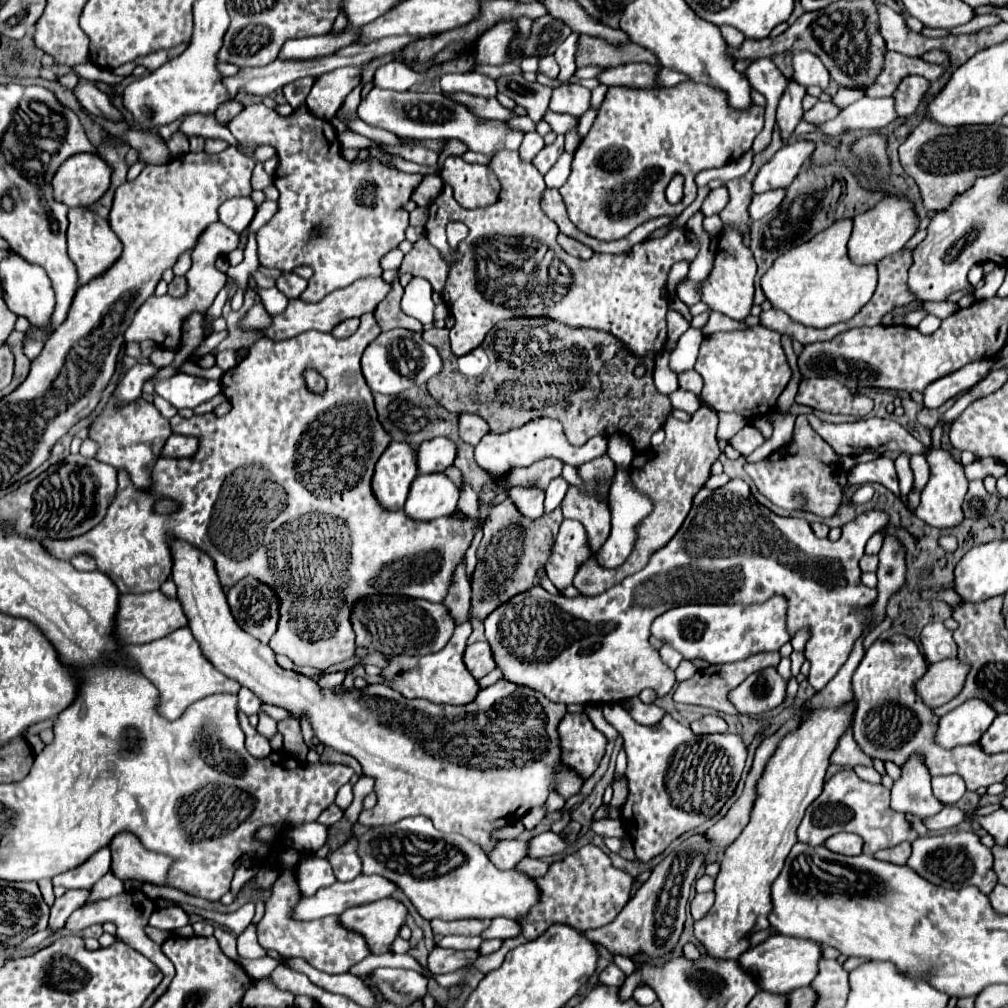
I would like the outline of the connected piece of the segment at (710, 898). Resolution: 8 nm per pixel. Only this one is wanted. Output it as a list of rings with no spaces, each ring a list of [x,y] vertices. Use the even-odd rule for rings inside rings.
[[[706,892],[706,894],[696,894],[694,900],[690,902],[690,912],[694,920],[700,920],[708,914],[708,910],[714,904],[714,892]]]

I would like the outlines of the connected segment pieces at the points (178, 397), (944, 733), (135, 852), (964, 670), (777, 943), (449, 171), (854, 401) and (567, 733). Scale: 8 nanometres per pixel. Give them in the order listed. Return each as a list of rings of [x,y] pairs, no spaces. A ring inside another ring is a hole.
[[[174,374],[166,380],[154,382],[154,392],[168,400],[172,406],[178,404],[178,410],[196,408],[198,404],[220,394],[220,382],[188,374]]]
[[[966,700],[964,704],[960,704],[958,708],[940,718],[936,742],[942,744],[942,748],[978,742],[994,718],[996,712],[990,710],[990,706],[984,700]]]
[[[118,834],[110,844],[112,872],[120,880],[166,886],[172,858],[148,850],[134,834]]]
[[[948,658],[930,664],[926,676],[918,680],[916,690],[928,706],[932,708],[942,706],[960,694],[968,672],[970,672],[970,664],[960,662],[958,658]]]
[[[774,934],[766,942],[750,948],[738,962],[744,970],[756,976],[758,986],[762,990],[770,990],[774,994],[790,994],[796,988],[812,984],[818,976],[818,960],[822,958],[822,946],[804,938],[790,938]]]
[[[450,156],[440,176],[452,186],[454,198],[464,208],[484,208],[498,200],[501,185],[488,164],[468,164],[458,156]]]
[[[832,378],[802,380],[796,402],[828,414],[852,414],[862,418],[874,408],[874,402],[868,396],[856,396],[844,384]]]
[[[574,712],[566,714],[558,724],[560,736],[560,762],[554,768],[556,772],[562,768],[574,770],[582,780],[590,778],[600,764],[606,748],[606,736],[594,728],[586,714]]]

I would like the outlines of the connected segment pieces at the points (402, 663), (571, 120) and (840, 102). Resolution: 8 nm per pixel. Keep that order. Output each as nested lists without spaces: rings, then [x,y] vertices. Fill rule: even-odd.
[[[466,620],[454,630],[454,636],[446,644],[444,650],[428,656],[396,656],[390,660],[388,668],[382,670],[382,676],[390,680],[390,686],[398,690],[404,698],[426,698],[434,704],[470,704],[480,692],[478,682],[464,666],[464,648],[466,640],[472,634],[472,622]]]
[[[548,110],[542,120],[546,120],[550,124],[550,128],[556,132],[556,134],[564,134],[566,130],[570,128],[576,128],[578,126],[578,118],[576,116],[570,116],[570,114],[556,114],[552,110]]]
[[[838,90],[838,94],[832,98],[832,102],[834,102],[834,106],[838,108],[838,110],[844,110],[846,106],[850,106],[852,102],[856,102],[858,98],[862,98],[864,94],[858,94],[858,90]]]

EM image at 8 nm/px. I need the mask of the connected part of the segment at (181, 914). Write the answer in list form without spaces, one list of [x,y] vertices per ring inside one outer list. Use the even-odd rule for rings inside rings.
[[[170,906],[170,908],[156,908],[154,914],[150,916],[148,920],[150,926],[158,928],[158,930],[166,930],[166,932],[172,932],[176,928],[182,928],[188,924],[188,914],[176,906]]]

